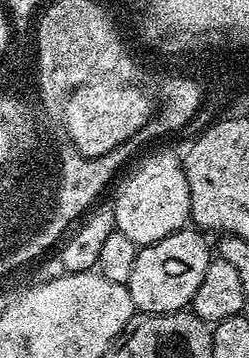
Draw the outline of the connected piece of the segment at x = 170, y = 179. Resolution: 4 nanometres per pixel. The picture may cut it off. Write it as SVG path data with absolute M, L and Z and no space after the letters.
M166 150L148 155L119 184L112 201L116 229L124 232L124 236L138 243L139 247L150 246L164 240L169 234L175 234L187 225L190 216L190 193L183 159Z

